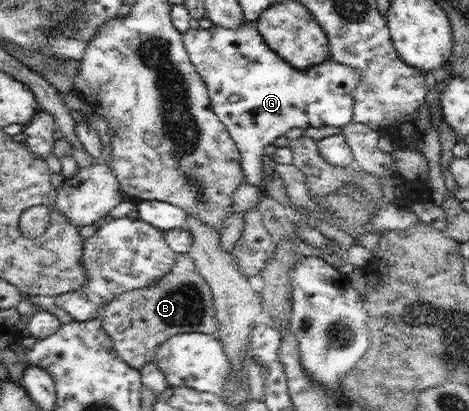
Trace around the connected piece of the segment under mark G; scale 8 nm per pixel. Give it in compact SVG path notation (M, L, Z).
M246 20L238 30L214 27L209 33L204 33L200 29L190 28L183 34L183 41L196 72L207 86L214 114L224 124L234 144L240 150L241 167L248 185L261 186L267 172L262 160L264 147L272 144L279 136L284 136L291 128L343 127L352 122L354 117L352 91L360 85L362 79L362 74L352 66L340 64L328 57L318 66L312 66L308 70L298 70L270 50L256 24Z

